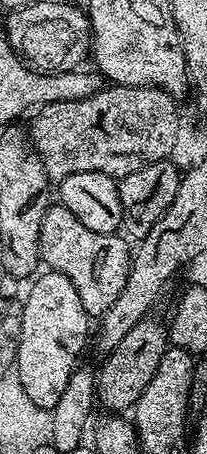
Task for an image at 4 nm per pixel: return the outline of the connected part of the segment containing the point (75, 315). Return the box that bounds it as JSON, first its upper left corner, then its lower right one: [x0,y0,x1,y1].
[16,273,92,411]

